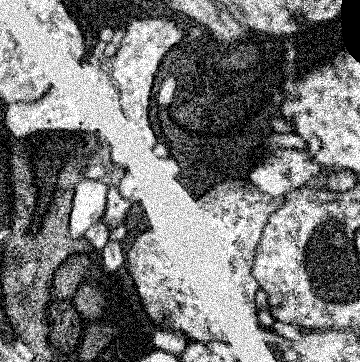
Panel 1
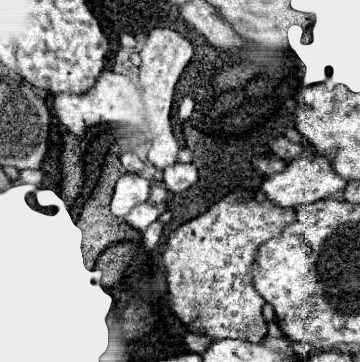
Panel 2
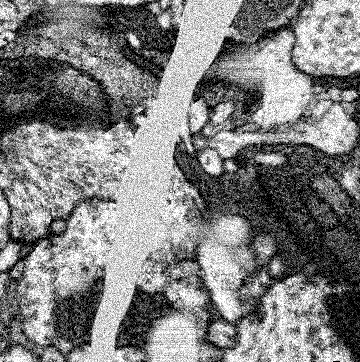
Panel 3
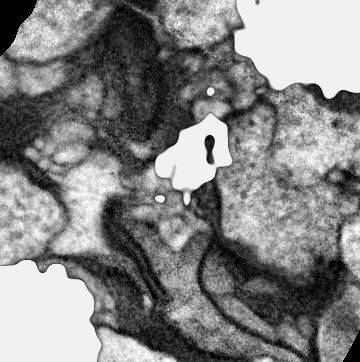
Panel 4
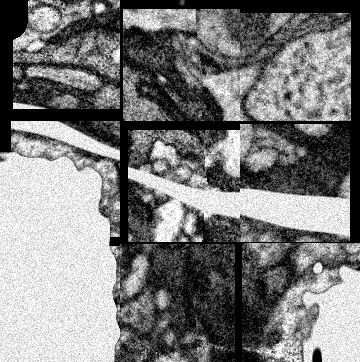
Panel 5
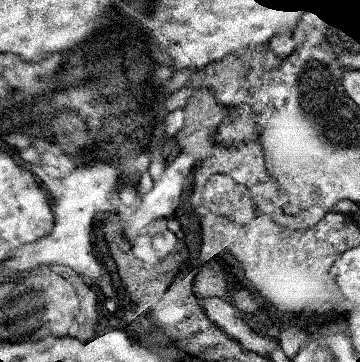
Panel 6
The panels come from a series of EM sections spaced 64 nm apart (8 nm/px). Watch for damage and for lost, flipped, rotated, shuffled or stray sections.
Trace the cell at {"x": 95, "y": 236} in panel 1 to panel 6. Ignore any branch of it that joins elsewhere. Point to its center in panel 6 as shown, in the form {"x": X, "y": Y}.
{"x": 142, "y": 248}

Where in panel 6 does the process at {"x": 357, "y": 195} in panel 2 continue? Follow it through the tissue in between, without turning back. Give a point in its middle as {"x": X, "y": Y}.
{"x": 283, "y": 41}

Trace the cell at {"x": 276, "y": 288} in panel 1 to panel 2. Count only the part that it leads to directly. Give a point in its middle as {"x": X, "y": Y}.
{"x": 316, "y": 273}

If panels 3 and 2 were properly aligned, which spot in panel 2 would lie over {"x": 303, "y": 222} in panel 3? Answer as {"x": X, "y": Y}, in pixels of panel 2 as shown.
{"x": 245, "y": 112}

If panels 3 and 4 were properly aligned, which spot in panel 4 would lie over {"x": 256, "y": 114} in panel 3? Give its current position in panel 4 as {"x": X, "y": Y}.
{"x": 112, "y": 189}

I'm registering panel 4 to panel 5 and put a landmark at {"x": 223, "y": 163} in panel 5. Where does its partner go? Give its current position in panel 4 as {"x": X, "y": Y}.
{"x": 120, "y": 173}

